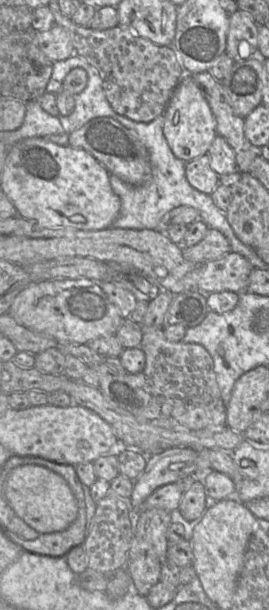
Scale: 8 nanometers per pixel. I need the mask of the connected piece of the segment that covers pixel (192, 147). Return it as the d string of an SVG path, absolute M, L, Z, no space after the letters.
M185 74L182 77L162 116L164 137L177 158L187 163L208 153L217 135L216 119L202 89L192 75Z

